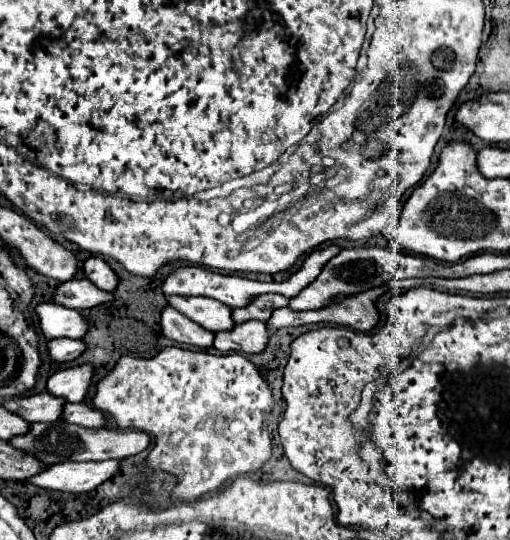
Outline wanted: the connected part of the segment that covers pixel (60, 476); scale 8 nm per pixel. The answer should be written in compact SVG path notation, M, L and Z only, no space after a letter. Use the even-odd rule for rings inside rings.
M106 459L98 463L58 463L50 465L42 473L28 479L30 483L54 489L54 491L66 491L66 493L88 493L96 489L100 483L108 481L116 471L120 469L120 459Z

